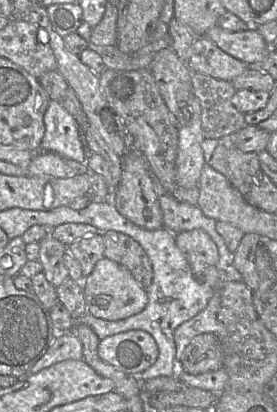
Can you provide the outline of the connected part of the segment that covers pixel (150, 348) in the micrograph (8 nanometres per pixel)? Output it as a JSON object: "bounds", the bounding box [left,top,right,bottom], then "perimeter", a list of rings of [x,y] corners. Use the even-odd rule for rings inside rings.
{"bounds":[98,330,158,375],"perimeter":[[[130,330],[105,337],[98,345],[101,360],[131,375],[145,372],[155,363],[158,355],[155,339],[143,330]]]}

